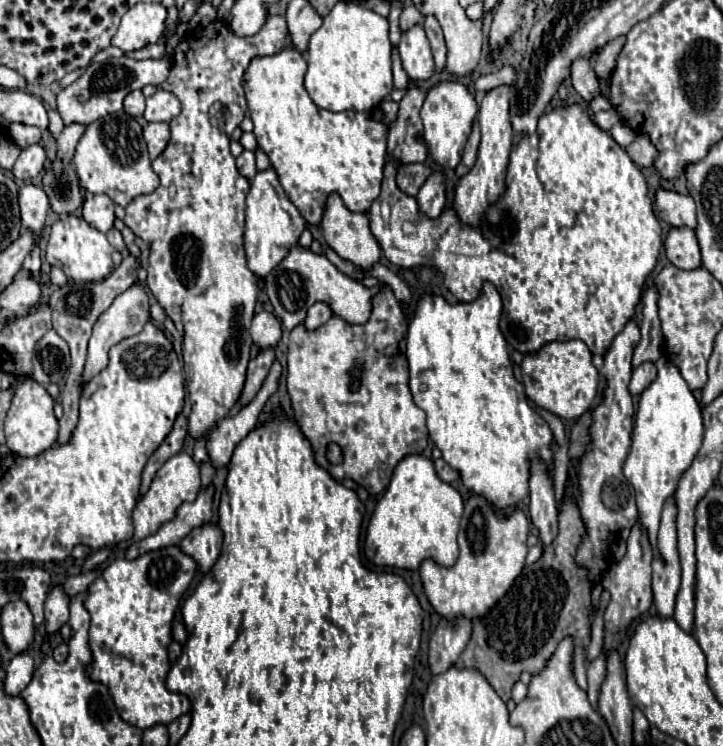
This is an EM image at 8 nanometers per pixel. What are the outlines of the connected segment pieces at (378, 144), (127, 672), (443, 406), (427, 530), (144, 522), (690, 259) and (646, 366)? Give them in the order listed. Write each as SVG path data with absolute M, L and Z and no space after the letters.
M285 48L279 56L265 56L253 60L245 72L245 92L247 104L251 112L251 120L255 124L255 138L259 148L269 156L271 168L277 172L279 182L287 194L287 198L297 206L301 216L309 226L319 226L327 198L331 194L339 194L351 212L367 214L371 204L377 200L383 180L383 166L387 160L387 124L373 120L369 112L329 112L321 110L307 96L303 86L303 76L307 70L307 62L303 54L293 48Z
M179 546L159 548L155 552L145 552L135 560L115 558L97 578L89 590L85 608L91 614L91 628L89 628L89 648L93 660L87 666L87 676L93 682L107 686L119 716L137 728L149 728L151 724L169 724L175 716L191 710L191 702L183 694L169 692L165 686L165 676L169 668L167 646L171 642L171 622L175 610L187 592L193 576L197 572L197 564L191 556L187 556Z
M485 284L483 286L483 294L475 300L475 302L467 302L467 304L449 304L445 302L445 298L441 296L423 296L415 308L413 320L409 322L409 330L407 330L407 362L409 362L409 388L413 394L415 404L427 414L427 428L431 426L431 440L433 444L441 450L443 460L447 460L447 464L457 470L461 474L463 484L477 496L483 496L485 500L489 500L497 510L507 510L507 508L515 508L519 506L527 496L529 496L529 476L531 476L531 462L535 458L543 460L549 474L553 474L553 432L549 428L549 424L531 408L525 392L523 392L523 384L515 380L513 376L513 366L507 354L507 342L499 330L499 318L501 318L501 298L499 292L495 290L493 284Z
M405 456L375 506L367 526L365 558L375 566L417 570L423 560L435 560L439 566L453 566L457 560L457 532L463 516L459 492L439 480L433 462L425 456Z
M179 452L175 456L171 456L157 472L157 476L151 482L149 492L137 502L135 510L133 510L133 524L135 524L135 534L133 540L143 540L143 536L151 536L151 532L157 532L157 528L171 520L171 516L175 516L175 510L181 502L187 500L195 500L197 492L201 488L201 480L199 480L199 466L197 462L187 454L187 452Z
M673 228L665 240L665 254L681 270L695 270L703 264L697 236L691 228Z
M643 362L641 366L637 366L633 370L633 378L631 378L631 384L629 384L629 392L633 396L641 396L643 390L649 388L649 384L657 378L657 368L655 364L651 362Z

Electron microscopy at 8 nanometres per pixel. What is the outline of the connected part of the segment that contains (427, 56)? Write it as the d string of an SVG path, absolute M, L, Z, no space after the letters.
M417 24L411 30L401 34L399 56L401 56L401 64L403 64L403 70L407 72L409 80L425 82L431 78L433 56L431 56L429 40L427 40L421 24Z

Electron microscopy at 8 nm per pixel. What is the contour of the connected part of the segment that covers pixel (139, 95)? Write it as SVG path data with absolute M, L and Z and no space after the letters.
M133 90L127 98L125 98L125 112L131 114L133 118L141 118L145 112L145 96L141 90Z

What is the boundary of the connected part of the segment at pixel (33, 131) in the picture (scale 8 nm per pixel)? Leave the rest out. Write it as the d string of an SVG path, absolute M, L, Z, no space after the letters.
M11 124L11 126L7 128L7 132L9 132L11 140L13 140L21 150L27 148L27 146L37 144L39 138L41 138L39 128L35 128L35 126L27 126L27 124Z

